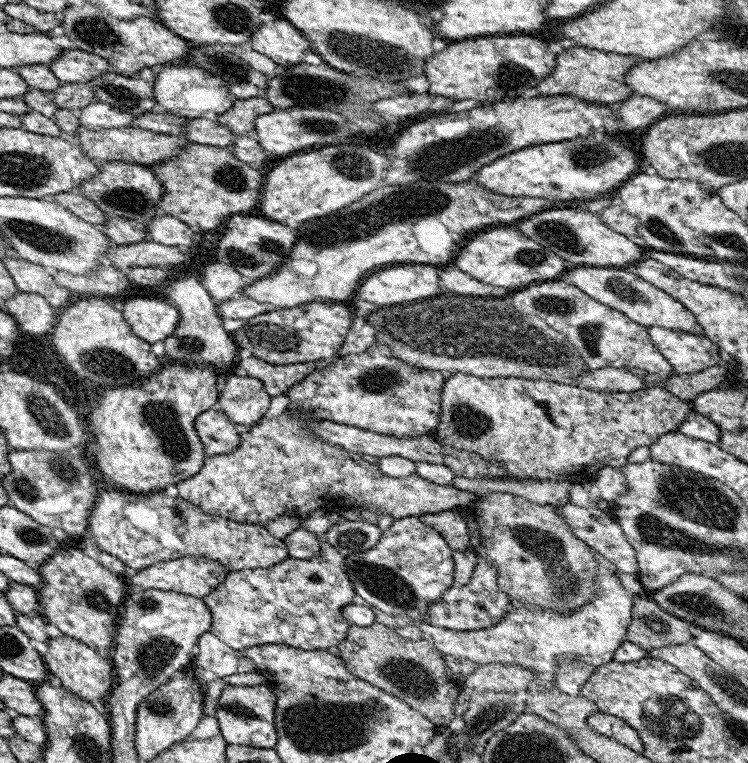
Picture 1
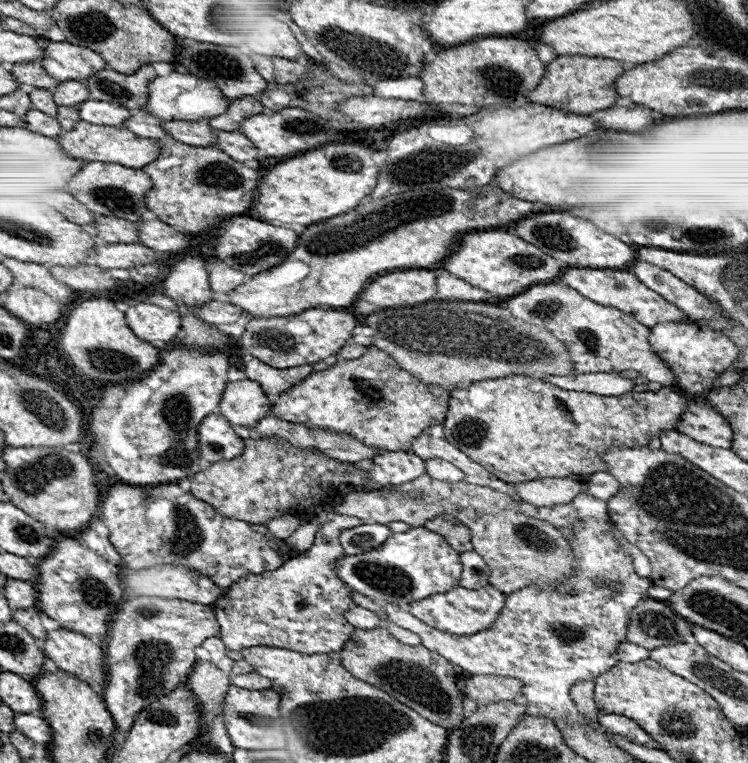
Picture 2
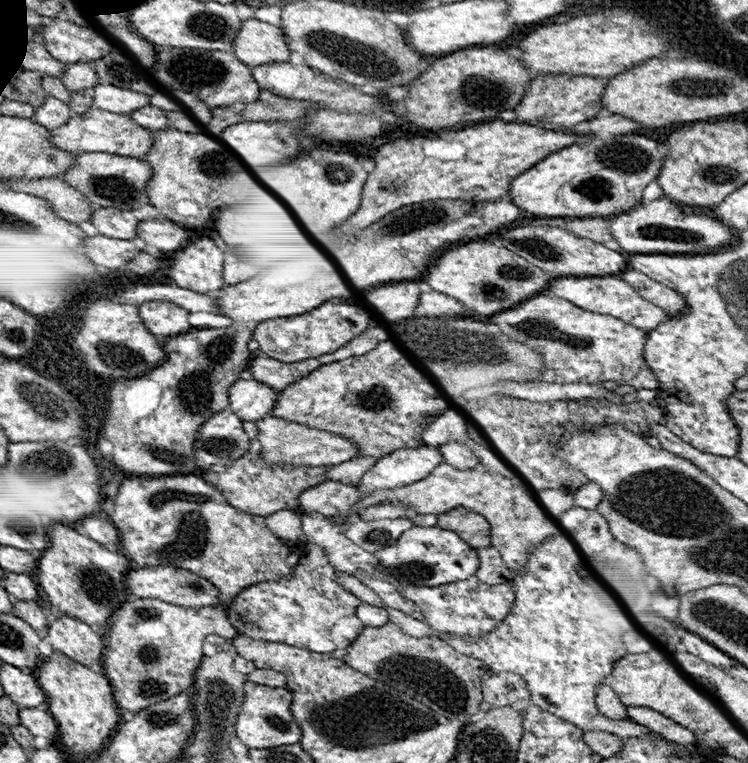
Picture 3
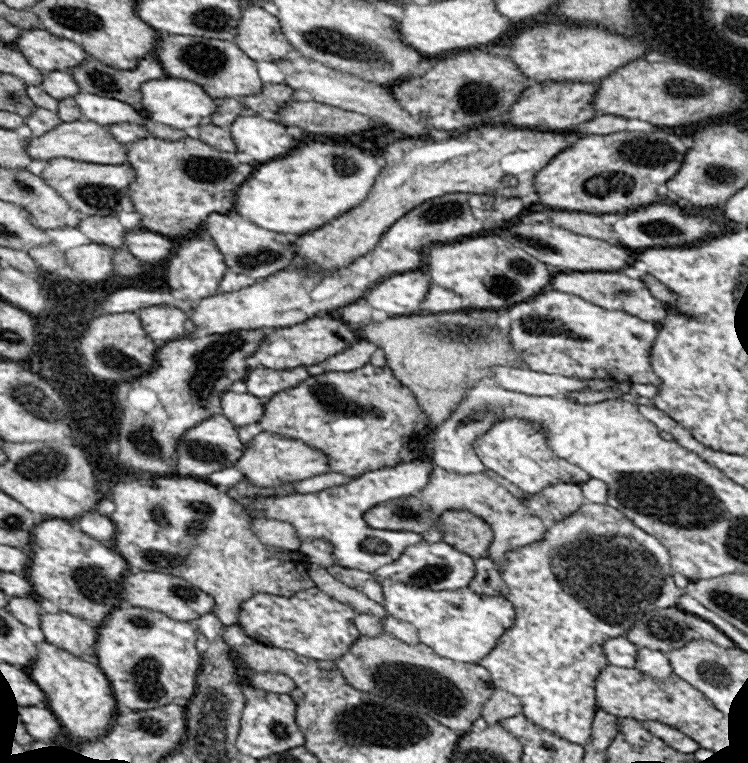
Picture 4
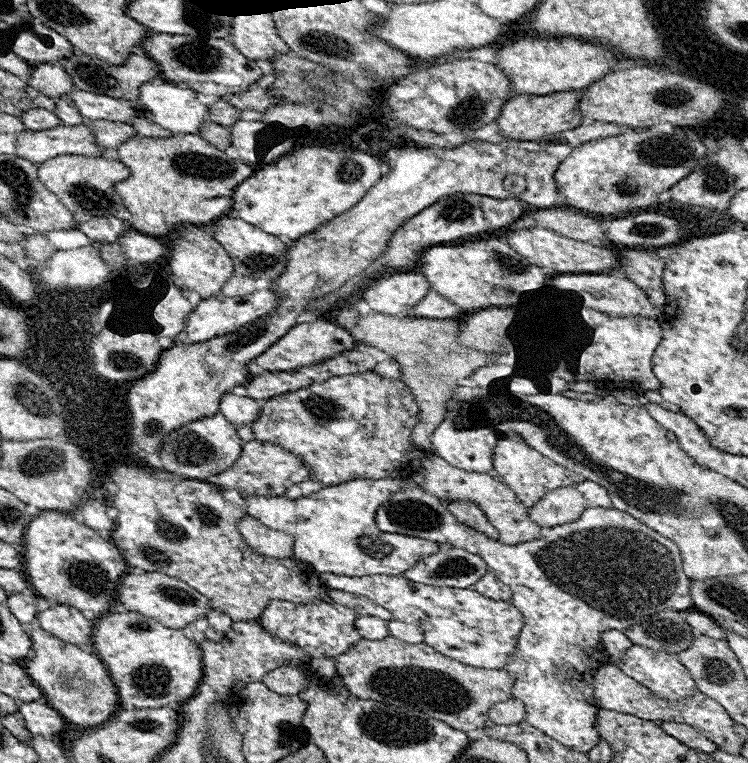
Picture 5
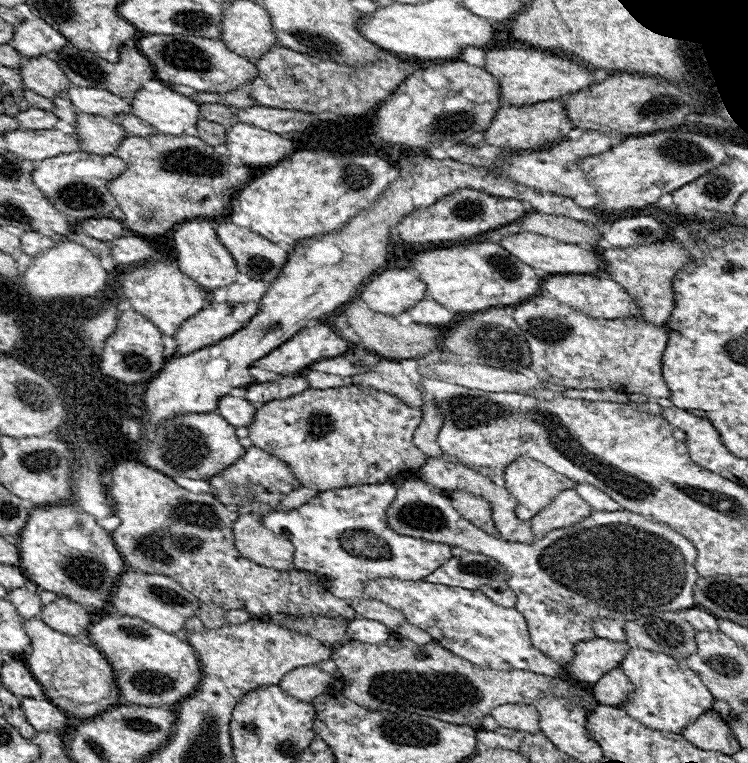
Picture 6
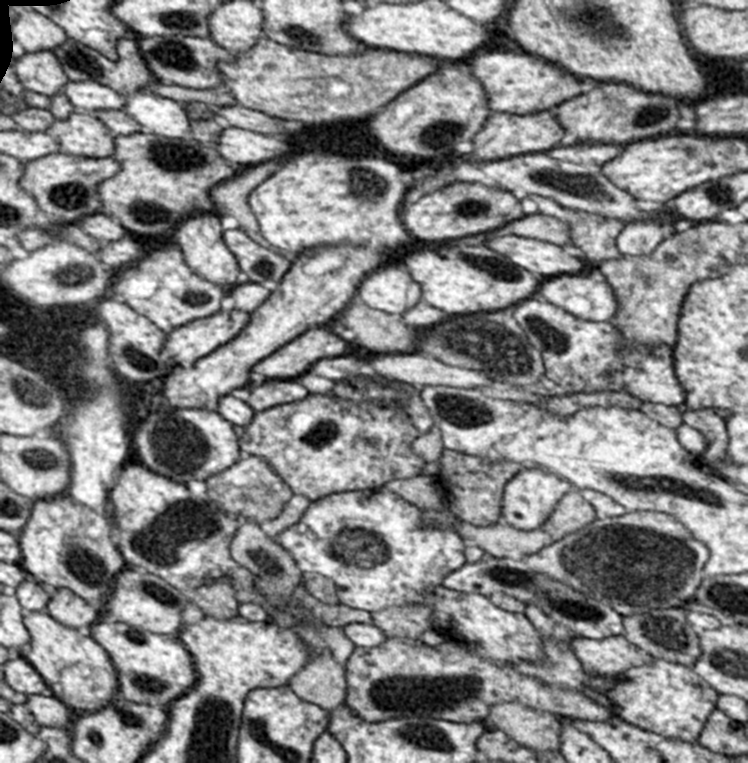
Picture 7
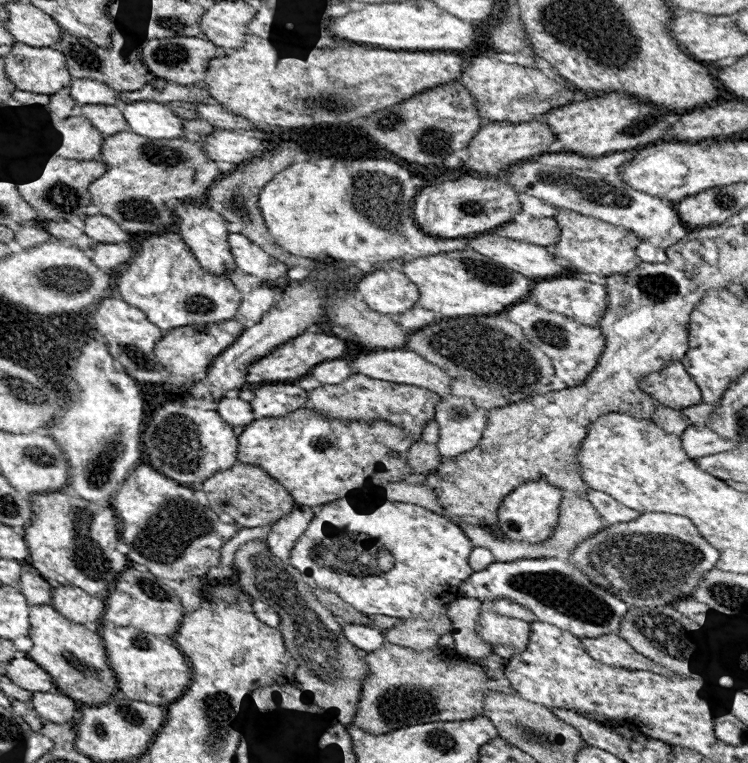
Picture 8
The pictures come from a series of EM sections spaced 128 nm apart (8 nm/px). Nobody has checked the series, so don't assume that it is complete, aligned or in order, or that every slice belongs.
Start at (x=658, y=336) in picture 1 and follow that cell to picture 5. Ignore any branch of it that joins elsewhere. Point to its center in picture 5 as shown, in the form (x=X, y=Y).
(x=739, y=305)

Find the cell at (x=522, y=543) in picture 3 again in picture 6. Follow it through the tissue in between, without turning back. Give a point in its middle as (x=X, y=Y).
(x=437, y=473)

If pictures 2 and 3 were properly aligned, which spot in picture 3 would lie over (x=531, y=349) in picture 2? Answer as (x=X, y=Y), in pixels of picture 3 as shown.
(x=521, y=358)

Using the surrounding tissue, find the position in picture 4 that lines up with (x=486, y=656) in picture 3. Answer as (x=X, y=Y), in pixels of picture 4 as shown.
(x=477, y=664)

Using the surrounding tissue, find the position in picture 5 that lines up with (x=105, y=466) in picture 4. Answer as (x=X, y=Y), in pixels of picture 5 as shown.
(x=105, y=466)

